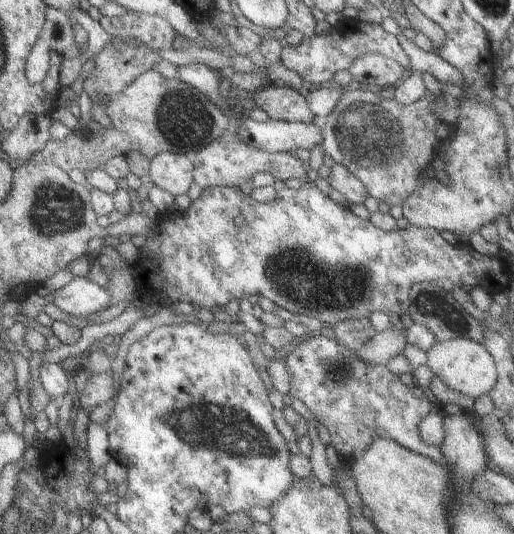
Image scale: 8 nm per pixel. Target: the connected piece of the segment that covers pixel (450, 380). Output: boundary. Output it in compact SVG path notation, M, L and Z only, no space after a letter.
M454 338L444 341L435 341L435 344L426 352L427 367L435 377L439 377L450 389L459 391L466 397L477 400L495 385L497 378L493 357L487 349L477 341L468 338Z

